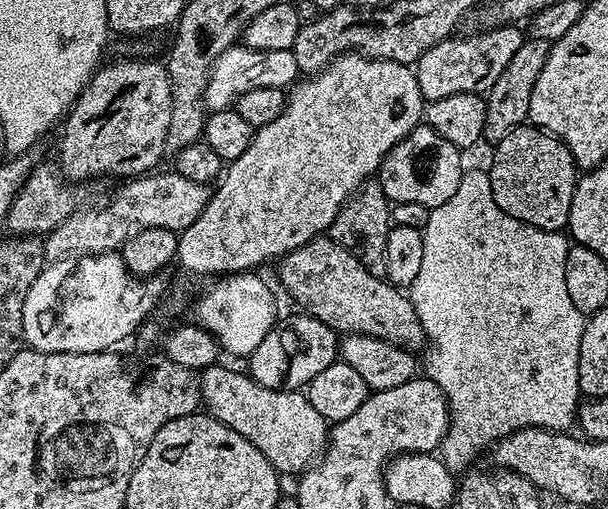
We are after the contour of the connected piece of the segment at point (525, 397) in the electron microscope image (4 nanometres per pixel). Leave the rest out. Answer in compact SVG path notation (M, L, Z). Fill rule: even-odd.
M467 168L463 172L462 178L460 179L460 187L456 187L456 195L452 195L452 199L448 199L444 203L433 206L430 209L430 218L426 224L426 228L422 230L422 238L424 239L424 259L420 262L420 271L416 274L416 279L408 286L408 296L410 302L414 305L414 310L422 329L426 333L426 340L428 342L428 350L430 354L426 357L426 369L424 369L425 376L429 377L430 380L440 387L442 394L446 396L446 406L450 409L450 425L446 428L446 434L442 440L440 446L440 456L442 462L449 467L451 471L466 471L475 464L474 456L481 451L482 448L493 446L495 441L498 441L502 437L507 437L509 433L515 433L518 429L552 429L555 431L566 431L573 426L576 421L576 414L580 408L580 339L584 335L584 327L586 326L587 318L583 316L581 311L576 309L574 303L572 303L571 296L568 295L567 280L564 279L564 263L568 256L570 245L568 244L567 238L563 236L561 232L553 233L547 229L541 229L540 227L532 227L528 223L524 223L520 219L516 219L512 215L508 215L504 211L500 211L500 207L496 207L496 199L492 199L492 183L490 182L490 174L485 168L482 169L470 169Z

